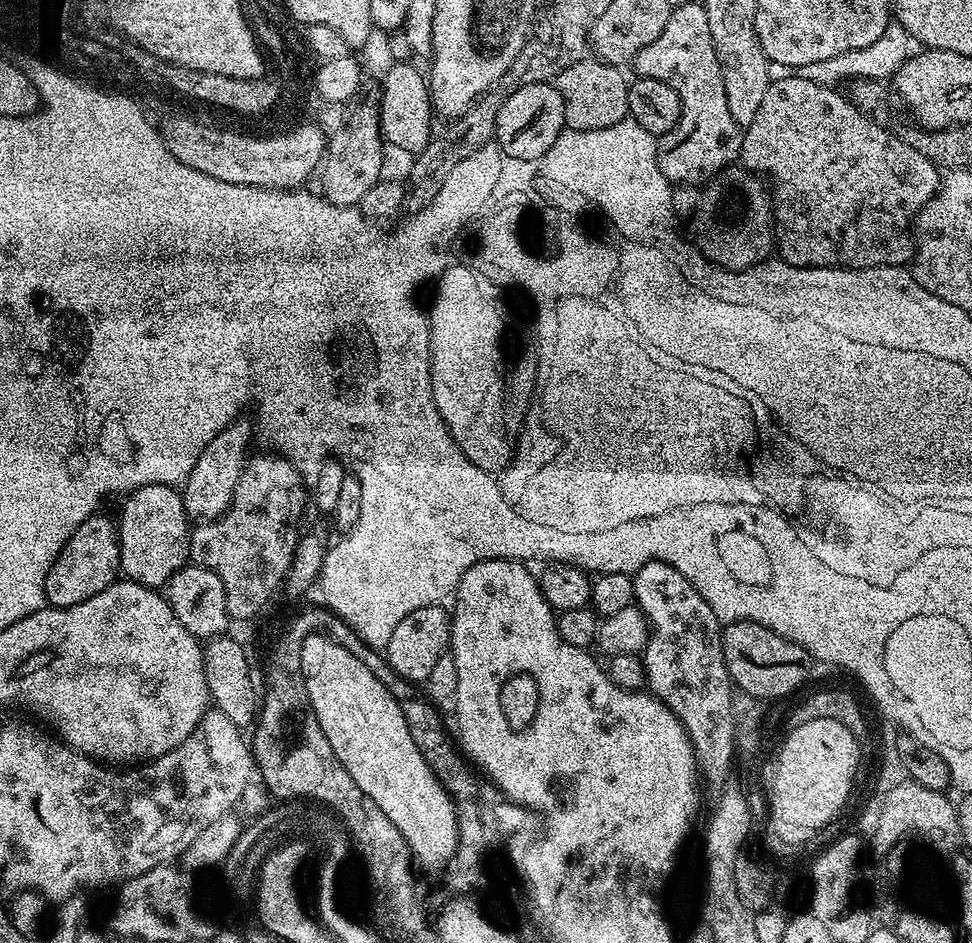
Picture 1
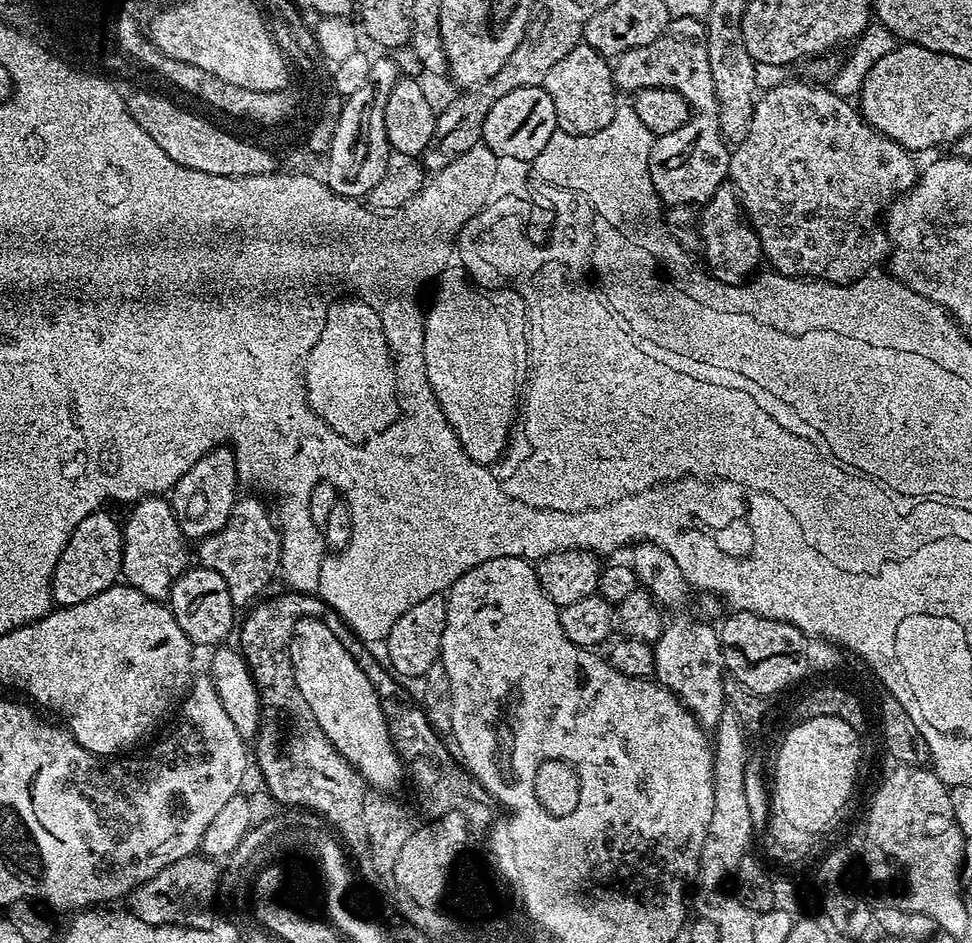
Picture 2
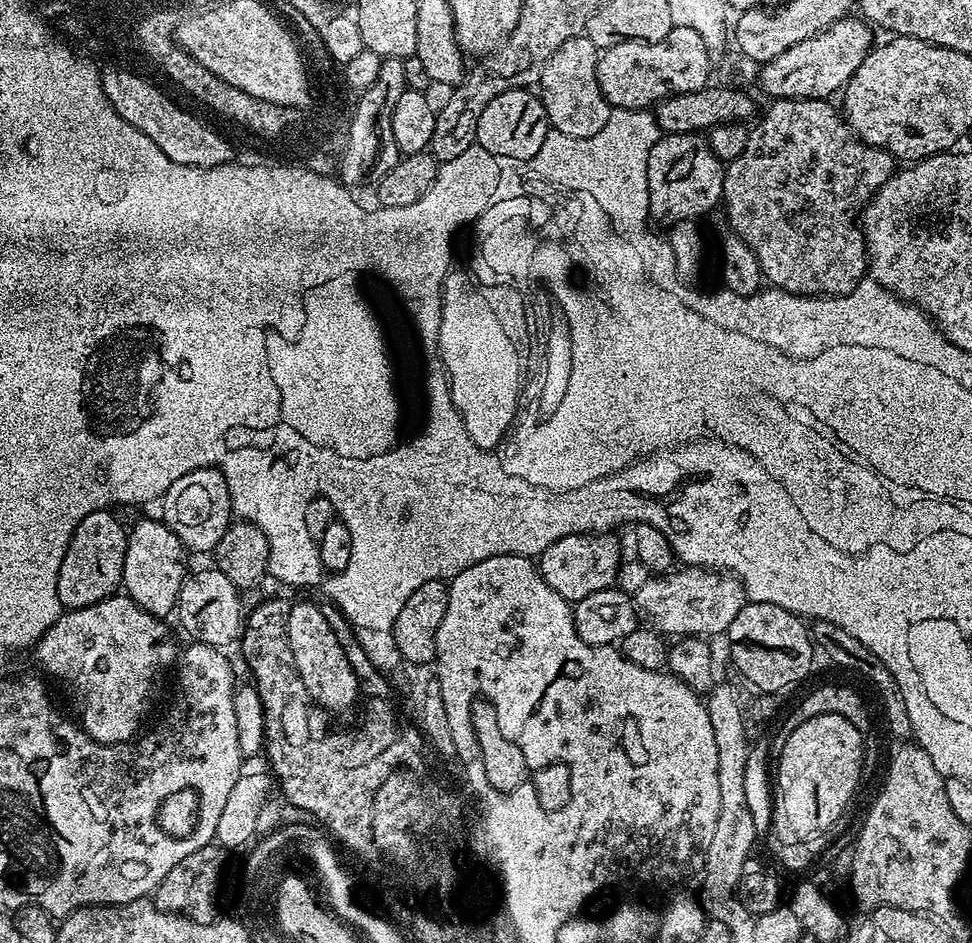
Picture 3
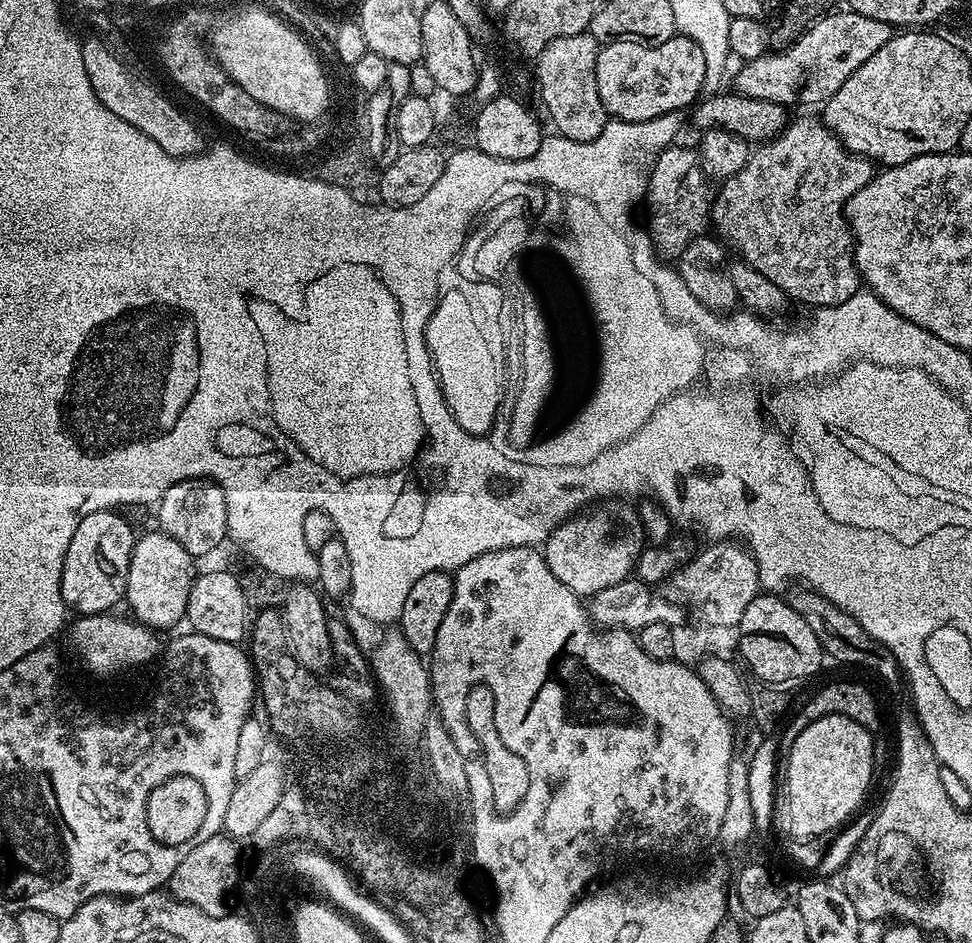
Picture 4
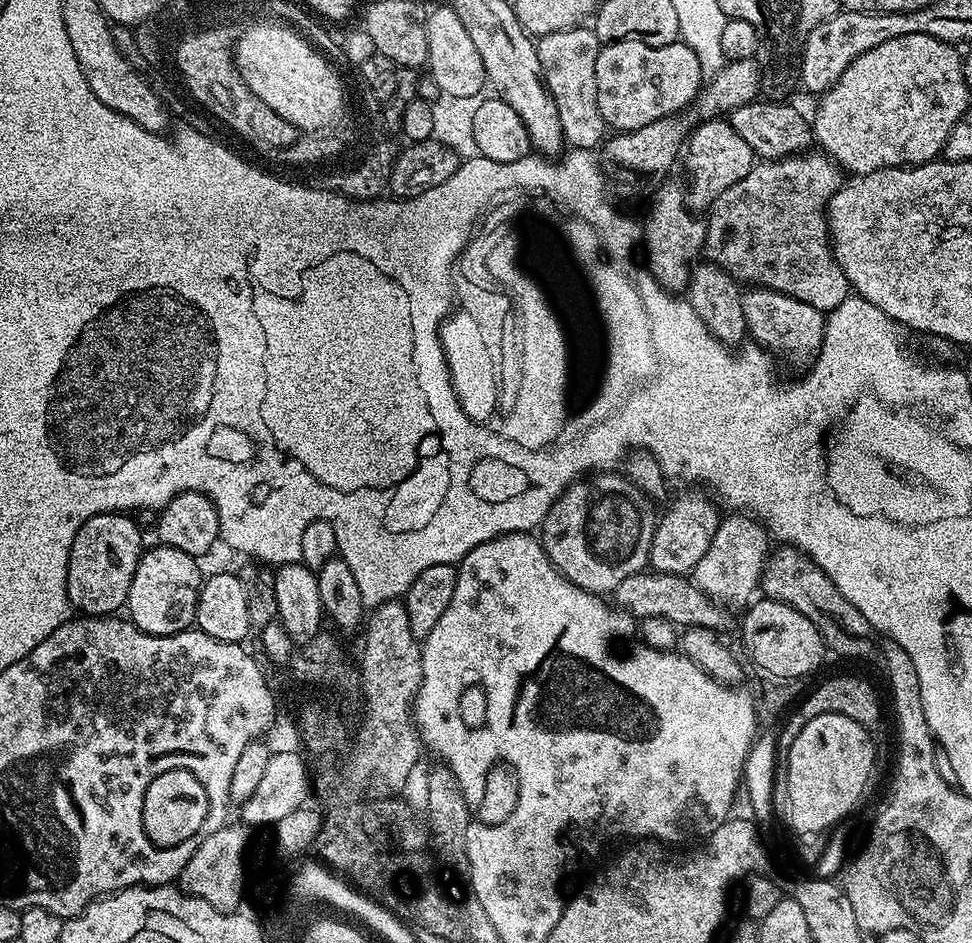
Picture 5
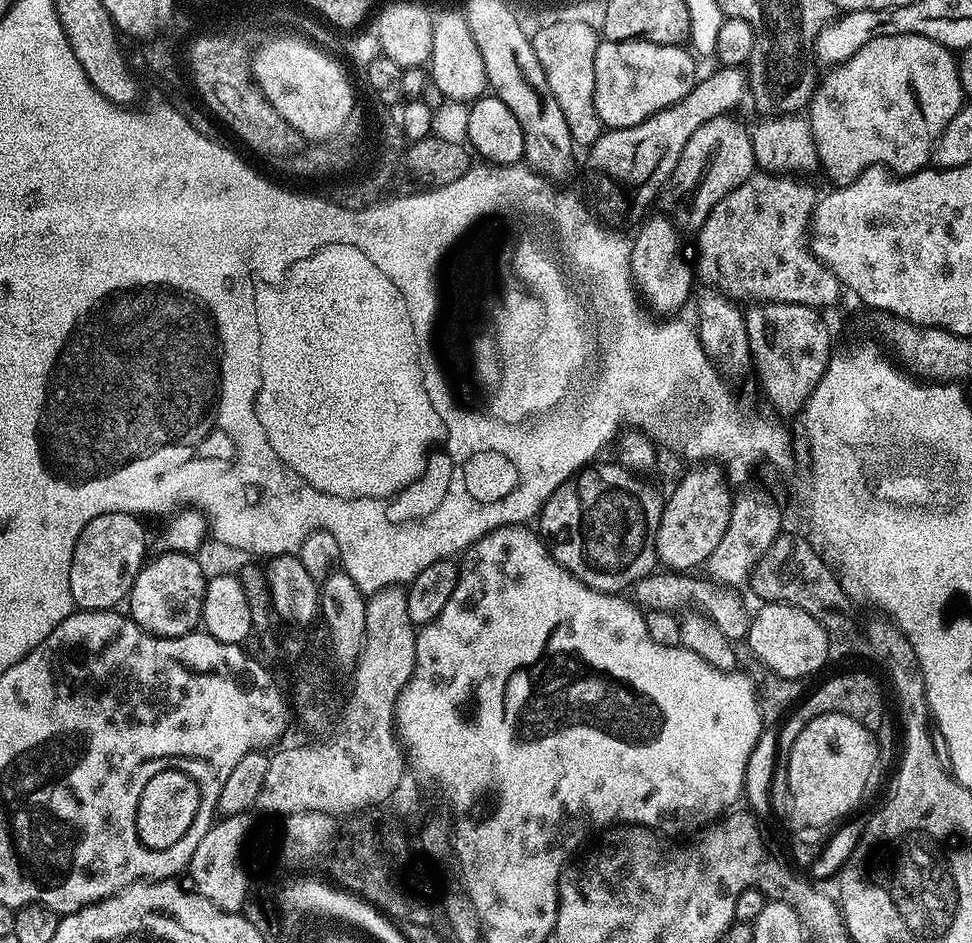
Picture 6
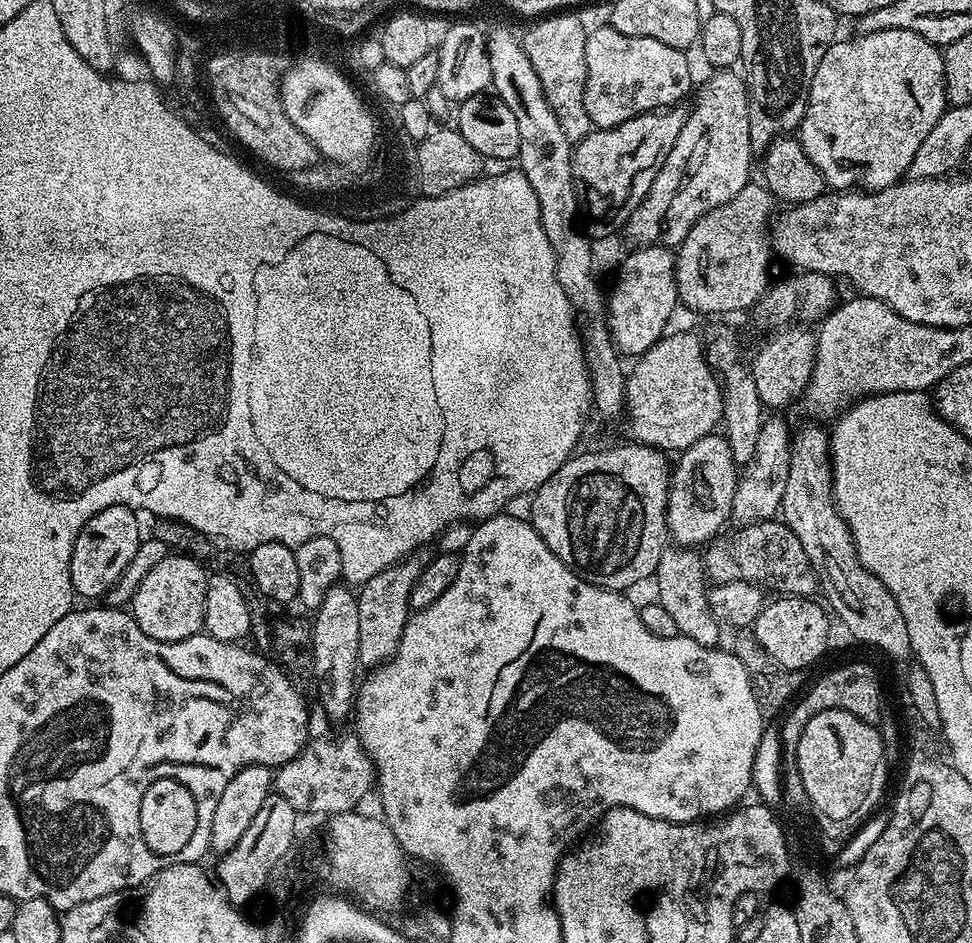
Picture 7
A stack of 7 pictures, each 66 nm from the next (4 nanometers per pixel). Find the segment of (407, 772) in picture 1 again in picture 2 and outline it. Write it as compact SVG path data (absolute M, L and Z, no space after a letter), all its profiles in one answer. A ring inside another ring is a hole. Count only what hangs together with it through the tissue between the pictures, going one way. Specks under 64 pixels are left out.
M307 616L297 622L288 649L294 666L294 682L298 682L306 706L310 706L318 726L322 726L322 734L330 738L338 754L360 773L369 789L381 788L381 793L391 793L391 788L398 787L406 775L406 768L392 743L382 696L372 685L373 677L364 672L354 656L334 638L326 622L318 618Z

